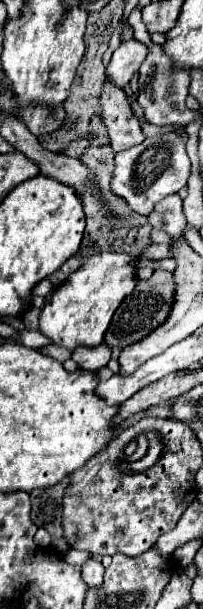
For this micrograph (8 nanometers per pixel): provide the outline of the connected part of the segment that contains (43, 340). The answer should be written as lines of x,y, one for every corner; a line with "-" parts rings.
29,329
17,331
17,341
23,343
23,345
27,345
27,347
33,347
33,349
39,349
39,347
51,343
51,341
49,341
45,335
41,335
39,331
29,331

